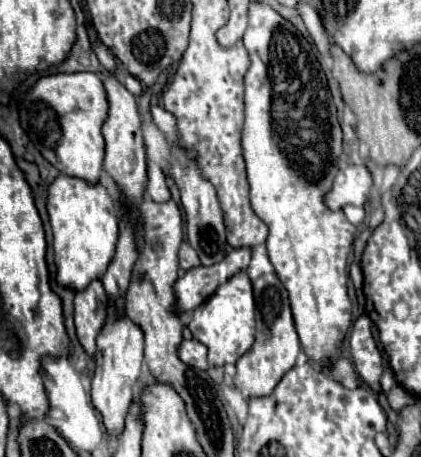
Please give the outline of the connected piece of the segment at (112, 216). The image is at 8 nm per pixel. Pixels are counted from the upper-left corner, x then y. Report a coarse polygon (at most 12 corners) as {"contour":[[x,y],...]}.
{"contour":[[59,174],[47,188],[57,282],[103,276],[119,238],[117,202]]}

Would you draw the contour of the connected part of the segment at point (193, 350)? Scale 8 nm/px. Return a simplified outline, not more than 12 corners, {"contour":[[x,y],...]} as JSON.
{"contour":[[183,340],[177,354],[189,366],[207,368],[207,348]]}

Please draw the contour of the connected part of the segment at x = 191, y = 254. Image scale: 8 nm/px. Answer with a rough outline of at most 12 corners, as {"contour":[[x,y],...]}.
{"contour":[[187,242],[179,248],[179,266],[199,266],[197,252]]}

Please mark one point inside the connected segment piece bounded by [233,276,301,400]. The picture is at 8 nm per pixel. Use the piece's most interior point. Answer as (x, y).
(273, 354)

